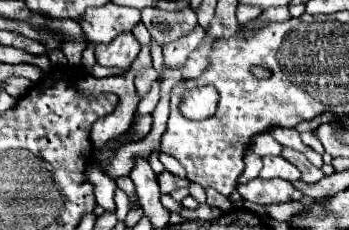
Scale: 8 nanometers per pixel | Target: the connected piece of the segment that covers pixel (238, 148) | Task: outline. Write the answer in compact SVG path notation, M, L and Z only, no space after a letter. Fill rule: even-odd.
M304 17L286 23L266 23L254 33L246 33L246 25L240 25L234 39L214 43L208 57L210 67L198 79L182 81L172 89L170 119L160 141L160 151L176 157L184 165L190 181L202 187L214 187L228 197L236 187L236 179L244 171L242 157L256 133L264 133L270 127L296 127L326 111L332 113L328 103L320 103L316 95L308 95L304 87L296 87L296 83L284 75L284 67L280 67L280 47L284 47L288 31L296 31L296 27L304 27ZM252 67L268 69L270 77L258 79L252 73ZM198 85L216 85L220 93L216 113L204 121L186 119L180 112L180 101L187 89Z

